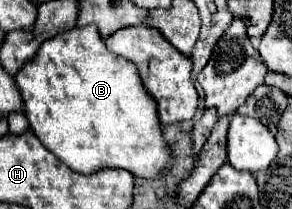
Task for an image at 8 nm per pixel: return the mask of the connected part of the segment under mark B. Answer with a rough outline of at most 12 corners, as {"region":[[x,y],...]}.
{"region":[[98,26],[16,74],[32,132],[92,174],[166,170],[154,100]]}

